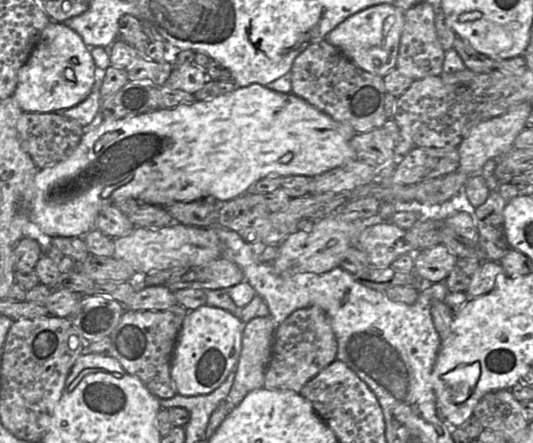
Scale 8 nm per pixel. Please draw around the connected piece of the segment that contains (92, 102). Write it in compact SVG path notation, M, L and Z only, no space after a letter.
M95 69L95 82L90 94L78 105L63 111L57 111L63 116L76 120L84 128L88 127L100 116L101 94L100 89L105 77L106 70Z

